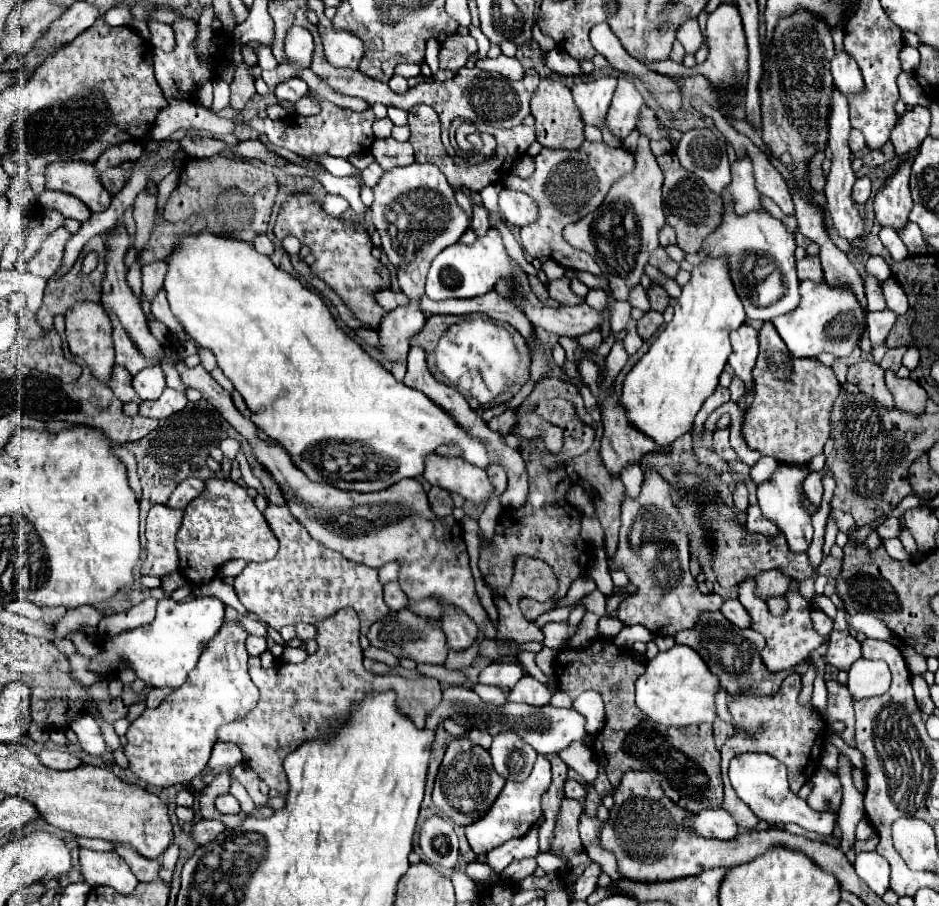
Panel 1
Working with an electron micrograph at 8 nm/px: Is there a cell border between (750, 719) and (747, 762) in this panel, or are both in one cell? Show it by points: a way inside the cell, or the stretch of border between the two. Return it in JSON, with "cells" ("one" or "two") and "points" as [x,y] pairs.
{"cells":"two","points":[[744,802],[738,797],[729,780],[729,764],[734,757],[742,753],[769,753],[771,756],[777,757],[778,761],[781,761],[787,768]]}

